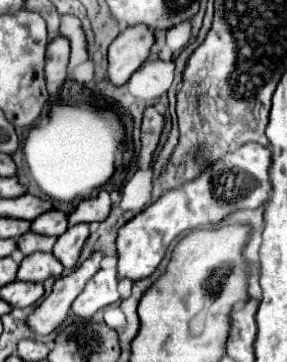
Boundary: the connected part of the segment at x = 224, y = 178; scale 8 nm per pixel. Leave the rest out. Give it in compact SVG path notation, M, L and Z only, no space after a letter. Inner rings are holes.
M244 144L210 164L198 178L166 190L154 204L136 214L118 232L118 276L130 280L148 278L174 238L184 232L212 226L236 210L254 210L270 198L270 150L262 144Z

